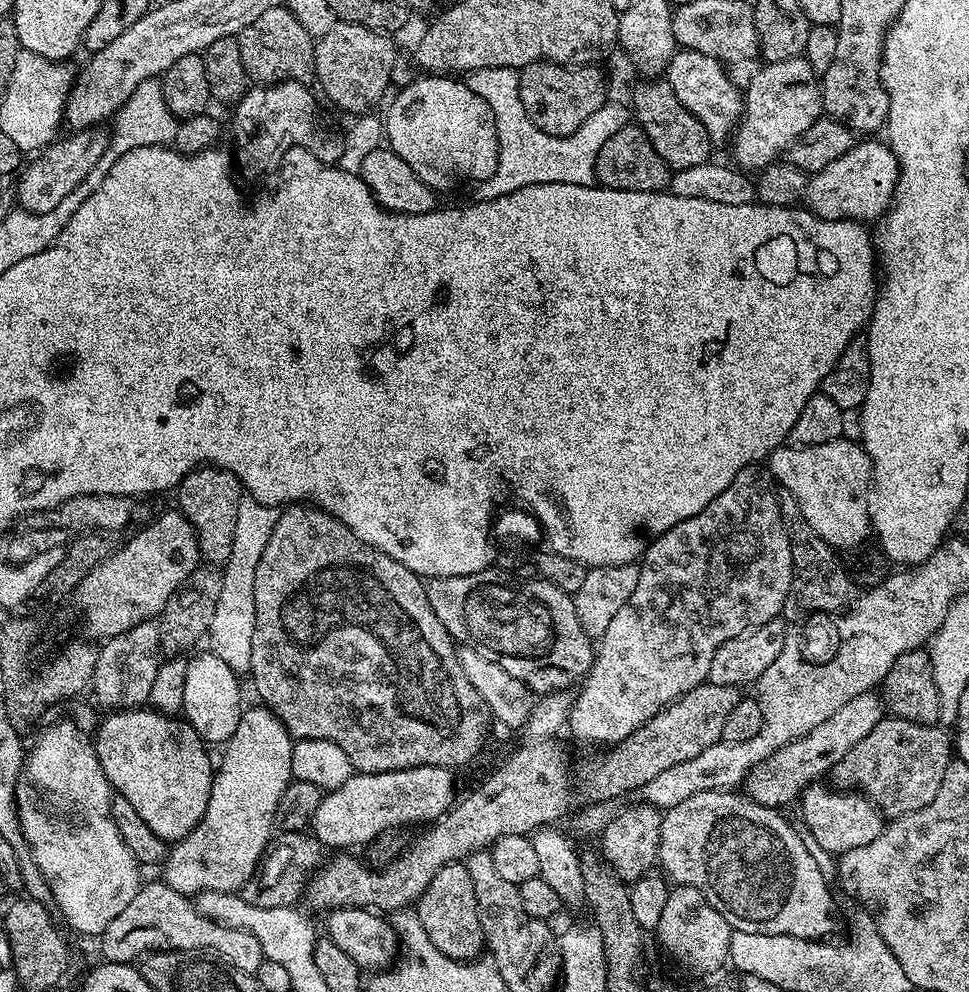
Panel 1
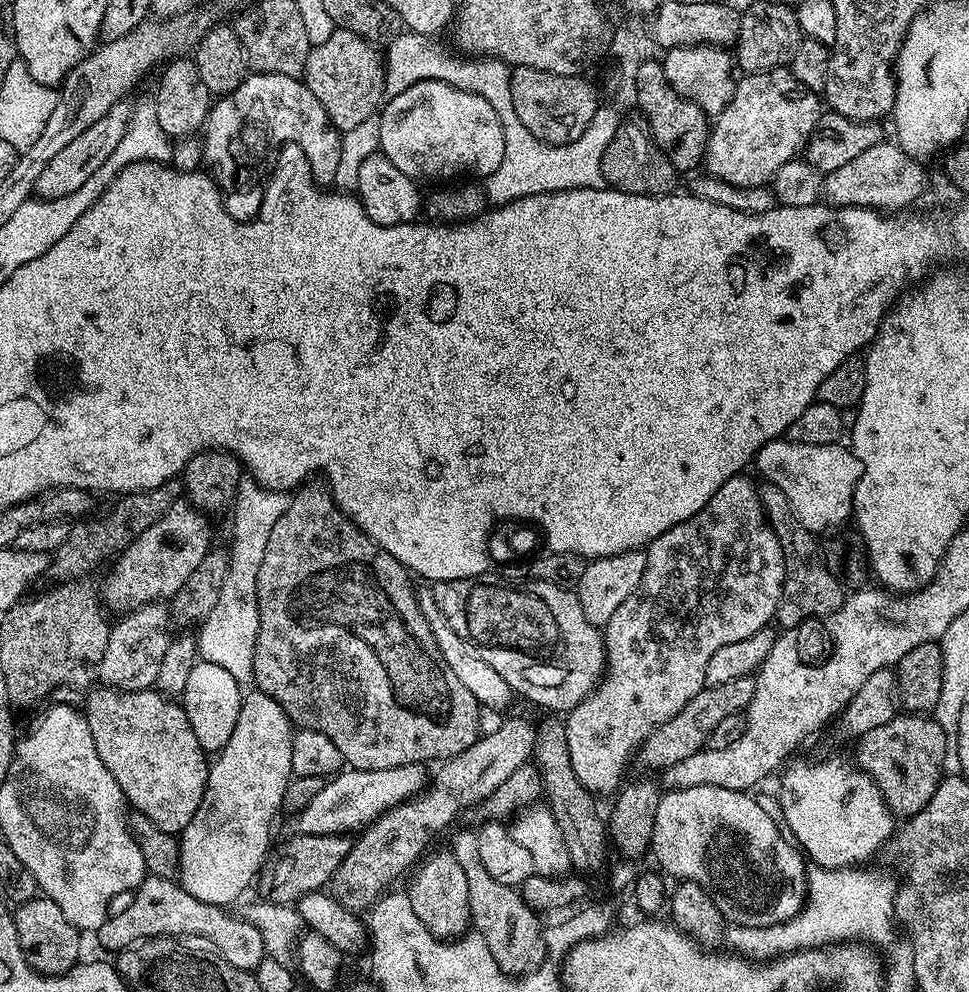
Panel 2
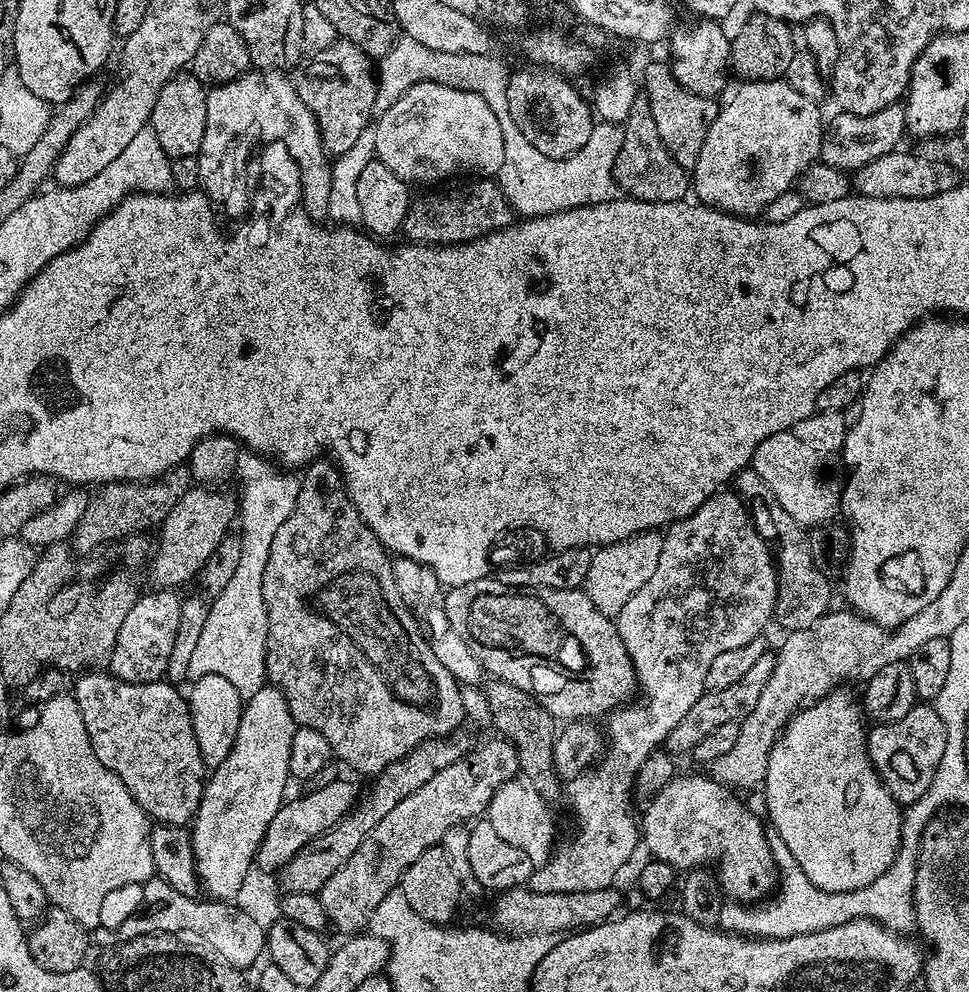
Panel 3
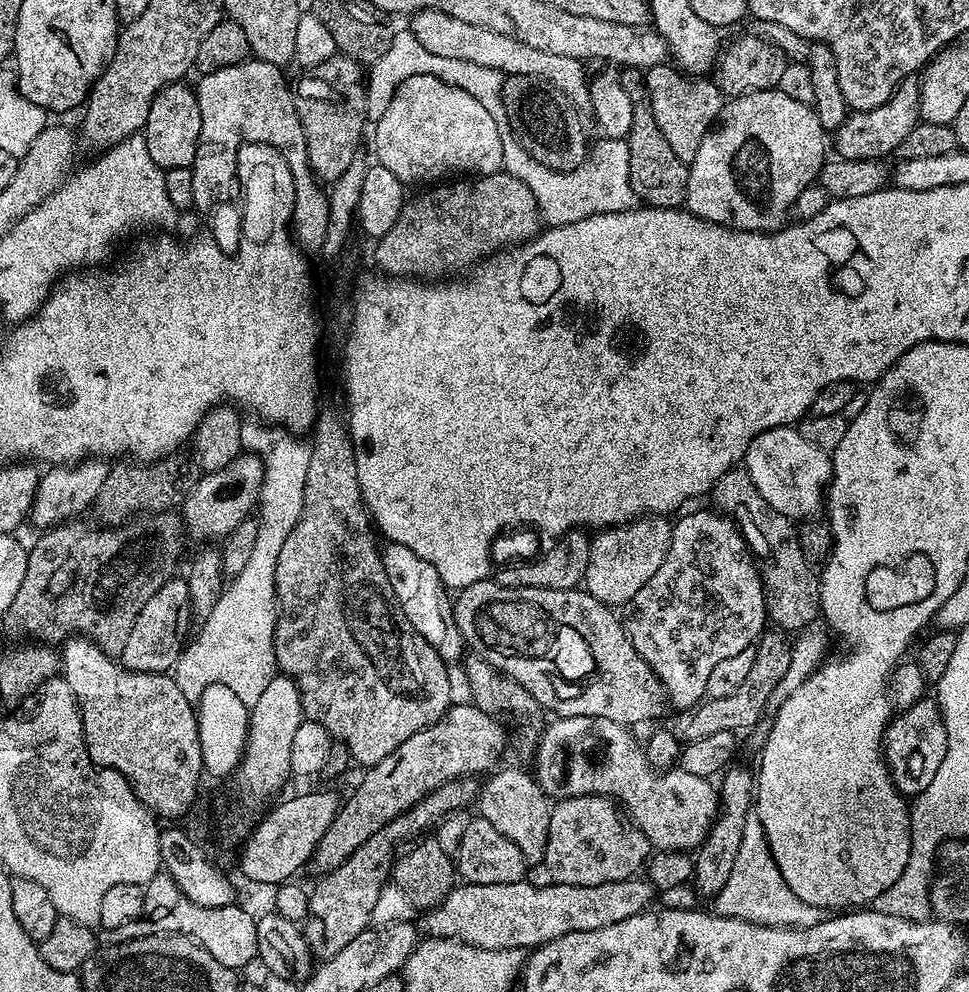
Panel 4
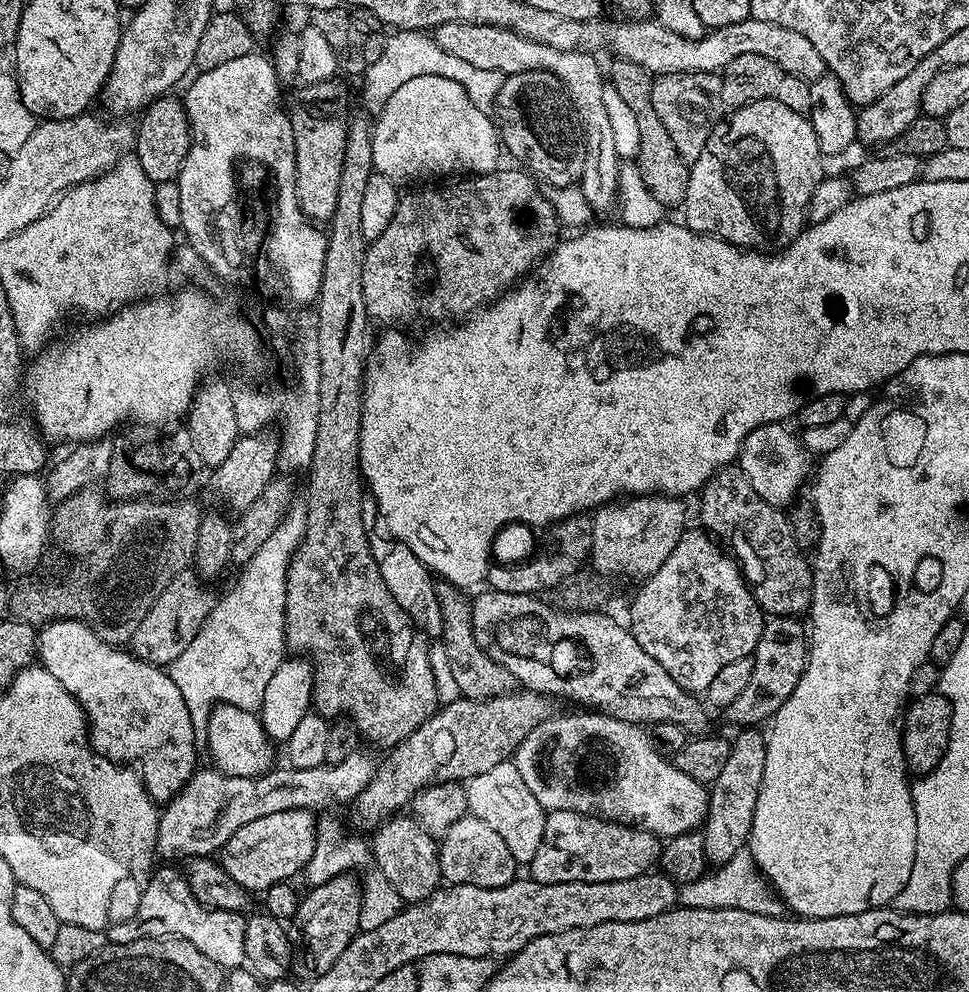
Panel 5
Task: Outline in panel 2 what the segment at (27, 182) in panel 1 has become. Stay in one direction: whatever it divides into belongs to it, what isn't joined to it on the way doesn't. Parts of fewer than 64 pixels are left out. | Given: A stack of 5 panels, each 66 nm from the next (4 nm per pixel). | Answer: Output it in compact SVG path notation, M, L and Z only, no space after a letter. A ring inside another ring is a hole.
M124 102L115 104L107 114L98 118L98 122L94 122L94 126L90 126L90 130L82 130L82 134L78 134L78 138L74 138L74 142L69 142L52 159L50 166L46 166L46 170L42 170L36 183L35 195L39 199L53 200L62 198L66 194L74 194L74 190L78 190L87 180L100 172L105 162L118 150L118 144L122 142L128 129L130 108L127 108L126 105L127 103Z

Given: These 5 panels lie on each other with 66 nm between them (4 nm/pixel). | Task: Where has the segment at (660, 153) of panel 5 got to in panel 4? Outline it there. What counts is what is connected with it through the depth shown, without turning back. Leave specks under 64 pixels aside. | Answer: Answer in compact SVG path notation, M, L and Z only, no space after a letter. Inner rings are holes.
M624 70L620 72L622 86L626 86L626 94L630 94L634 106L634 122L627 134L628 149L630 150L630 186L632 194L637 201L643 202L650 208L678 208L688 199L688 165L682 162L682 158L674 155L670 150L666 138L662 138L662 130L658 130L658 122L654 122L654 110L650 106L650 94L644 84L643 75L636 70Z

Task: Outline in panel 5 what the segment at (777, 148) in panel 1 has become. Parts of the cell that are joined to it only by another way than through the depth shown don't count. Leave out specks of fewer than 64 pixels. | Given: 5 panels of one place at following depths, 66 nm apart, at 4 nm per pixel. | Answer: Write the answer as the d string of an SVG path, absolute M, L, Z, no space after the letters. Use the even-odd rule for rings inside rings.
M768 96L765 100L759 100L758 102L750 102L750 106L742 106L729 111L723 119L714 125L706 146L702 146L702 154L698 154L696 161L689 167L686 198L682 205L682 211L684 211L684 216L682 216L683 223L696 232L706 236L717 236L726 242L737 244L740 248L749 250L783 250L788 245L793 244L806 227L808 203L814 194L814 190L826 175L823 163L825 164L825 161L820 155L820 147L818 146L818 138L814 134L814 126L810 123L805 113L798 110L790 110L790 106L786 106L782 101L777 100L775 96Z

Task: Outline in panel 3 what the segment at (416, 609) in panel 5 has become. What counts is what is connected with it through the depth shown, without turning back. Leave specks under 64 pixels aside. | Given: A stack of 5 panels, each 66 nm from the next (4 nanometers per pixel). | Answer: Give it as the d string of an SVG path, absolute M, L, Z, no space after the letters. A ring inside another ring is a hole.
M396 556L392 560L392 573L394 582L398 582L398 594L402 594L402 602L419 623L430 650L434 650L434 658L438 658L438 662L442 662L442 666L446 666L446 670L450 670L450 674L461 685L479 685L482 669L478 658L474 658L474 654L470 654L470 646L466 646L466 642L462 642L462 638L454 634L454 626L450 626L450 618L446 618L444 609L446 589L438 582L432 568L422 566L405 556Z

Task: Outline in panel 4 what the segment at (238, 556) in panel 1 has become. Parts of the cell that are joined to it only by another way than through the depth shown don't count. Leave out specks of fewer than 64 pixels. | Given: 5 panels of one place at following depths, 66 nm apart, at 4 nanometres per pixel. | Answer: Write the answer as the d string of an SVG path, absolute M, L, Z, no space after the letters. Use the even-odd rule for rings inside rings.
M248 418L241 423L240 437L243 451L264 461L264 477L258 499L258 538L254 538L250 562L227 581L224 593L218 598L218 606L214 606L210 618L199 625L200 633L197 636L195 633L185 643L176 661L174 679L178 690L182 690L190 701L199 700L206 686L221 684L234 690L245 706L251 706L278 675L274 654L278 607L274 570L278 566L282 542L286 542L290 530L294 530L304 512L306 466L310 466L312 450L307 439L304 441L286 428L256 418Z

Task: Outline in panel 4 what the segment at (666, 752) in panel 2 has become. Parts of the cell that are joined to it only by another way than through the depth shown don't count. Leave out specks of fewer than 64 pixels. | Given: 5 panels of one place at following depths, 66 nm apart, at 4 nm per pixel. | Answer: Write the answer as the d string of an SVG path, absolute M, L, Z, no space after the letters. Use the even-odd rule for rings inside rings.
M761 635L755 645L756 657L754 666L750 666L750 674L746 674L746 682L734 690L734 694L726 694L726 698L705 699L687 713L688 721L684 724L684 729L679 729L678 735L681 741L697 740L707 738L709 734L718 734L718 730L730 730L739 733L740 728L752 728L764 712L764 707L768 704L768 699L776 696L778 682L786 674L790 666L790 654L792 653L789 641L784 641L783 635L768 636Z

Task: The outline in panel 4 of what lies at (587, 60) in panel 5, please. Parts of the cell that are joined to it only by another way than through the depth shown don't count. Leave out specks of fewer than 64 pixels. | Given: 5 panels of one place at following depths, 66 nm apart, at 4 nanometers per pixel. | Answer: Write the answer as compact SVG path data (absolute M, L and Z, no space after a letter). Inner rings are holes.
M424 8L411 13L410 20L410 31L416 35L418 42L422 42L422 46L426 46L426 50L430 50L430 54L438 54L442 58L459 58L462 62L475 62L478 66L490 66L504 73L505 77L533 76L557 88L577 112L591 113L592 102L588 89L590 72L584 69L587 68L585 61L537 50L534 46L526 46L526 42L506 38L506 34L494 34L494 30L462 22L462 18L450 18L450 14L442 14L442 10Z

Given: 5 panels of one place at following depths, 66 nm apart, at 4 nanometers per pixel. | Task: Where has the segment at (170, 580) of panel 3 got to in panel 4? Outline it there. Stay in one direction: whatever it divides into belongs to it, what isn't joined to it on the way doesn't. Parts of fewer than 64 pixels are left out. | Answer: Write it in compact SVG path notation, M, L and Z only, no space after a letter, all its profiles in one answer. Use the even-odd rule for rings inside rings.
M241 454L230 466L222 470L201 475L193 483L190 494L186 494L182 505L182 528L192 540L200 542L220 542L244 520L253 515L260 497L260 487L264 477L264 461L255 454Z

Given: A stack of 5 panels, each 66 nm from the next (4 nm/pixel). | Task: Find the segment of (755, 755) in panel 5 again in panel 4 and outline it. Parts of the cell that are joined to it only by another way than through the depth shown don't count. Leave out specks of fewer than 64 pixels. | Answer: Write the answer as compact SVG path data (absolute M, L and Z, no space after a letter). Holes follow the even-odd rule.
M729 767L719 777L719 815L713 822L708 836L694 852L694 888L701 897L716 897L722 886L726 886L726 878L730 878L734 870L734 858L738 858L738 846L742 846L746 822L754 808L756 781L753 773L736 767Z

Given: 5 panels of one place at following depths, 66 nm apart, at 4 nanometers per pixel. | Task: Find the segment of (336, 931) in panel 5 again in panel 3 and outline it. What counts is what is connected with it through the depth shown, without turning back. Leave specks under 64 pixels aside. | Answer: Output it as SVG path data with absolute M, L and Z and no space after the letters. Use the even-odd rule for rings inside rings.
M495 739L477 748L475 745L458 762L446 766L446 770L438 770L430 782L418 786L414 794L406 794L406 798L370 830L358 850L354 850L353 856L318 894L329 925L333 924L343 934L363 933L372 923L378 902L399 889L406 870L418 862L426 850L437 847L446 830L459 824L467 825L487 813L488 804L497 790L506 782L517 779L520 772L516 747L509 740Z

